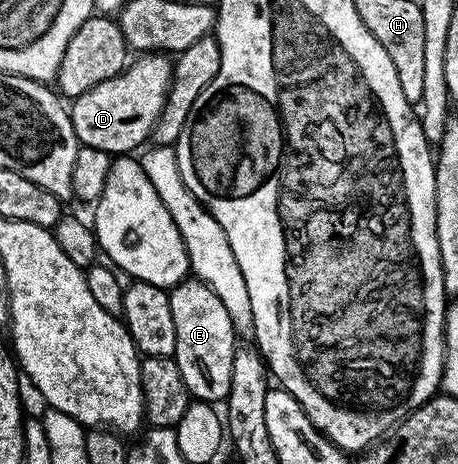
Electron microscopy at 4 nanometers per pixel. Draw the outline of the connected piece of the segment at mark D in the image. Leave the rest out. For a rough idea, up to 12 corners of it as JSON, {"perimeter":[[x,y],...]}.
{"perimeter":[[143,54],[70,101],[82,147],[142,149],[173,64]]}

